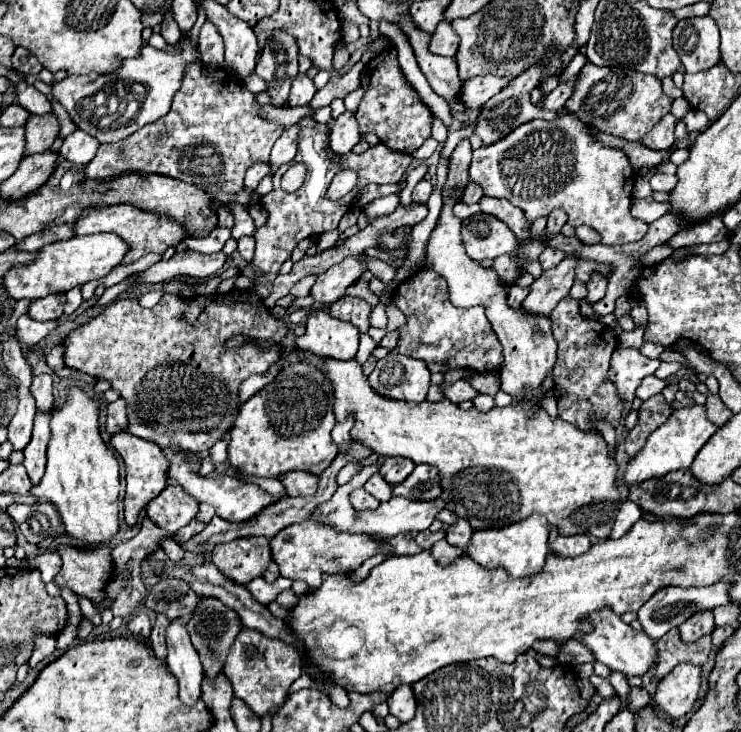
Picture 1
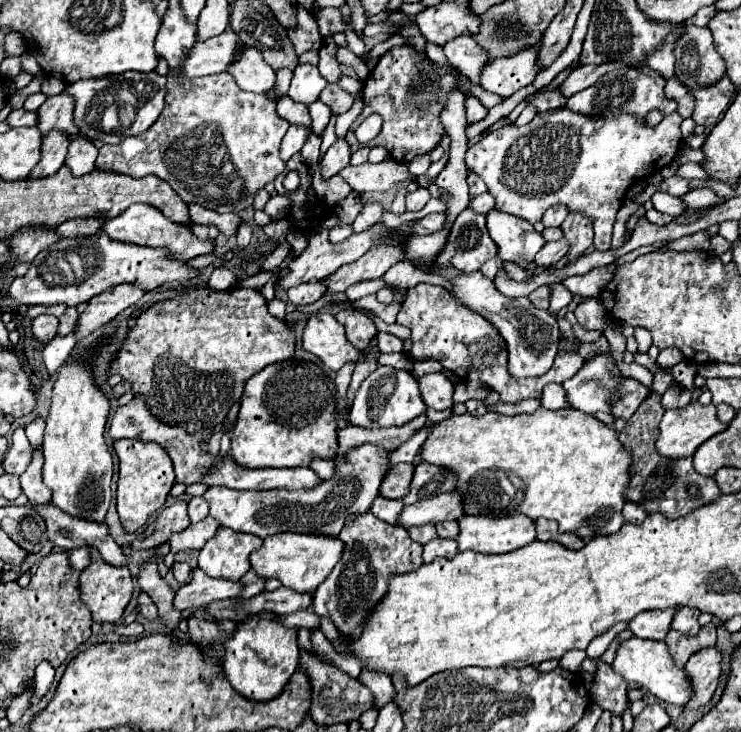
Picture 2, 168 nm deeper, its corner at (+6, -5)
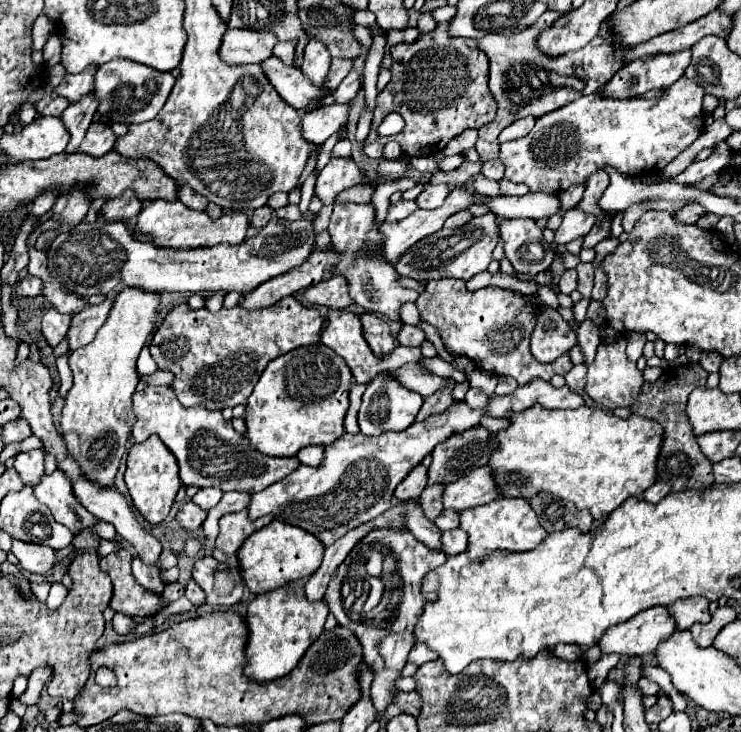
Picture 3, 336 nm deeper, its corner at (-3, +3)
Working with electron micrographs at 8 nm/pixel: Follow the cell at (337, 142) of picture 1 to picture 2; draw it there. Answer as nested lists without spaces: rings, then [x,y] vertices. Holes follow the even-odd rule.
[[[338,139],[324,155],[322,159],[322,169],[320,175],[324,181],[328,181],[330,177],[338,175],[344,167],[350,165],[350,147],[346,143],[346,139]]]

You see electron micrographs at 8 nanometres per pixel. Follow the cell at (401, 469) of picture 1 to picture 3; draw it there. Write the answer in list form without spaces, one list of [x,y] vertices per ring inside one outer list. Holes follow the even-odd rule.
[[[421,463],[407,475],[407,479],[403,479],[403,483],[399,483],[399,487],[395,489],[395,497],[399,501],[407,501],[413,497],[417,499],[425,489],[425,485],[427,485],[427,467]]]

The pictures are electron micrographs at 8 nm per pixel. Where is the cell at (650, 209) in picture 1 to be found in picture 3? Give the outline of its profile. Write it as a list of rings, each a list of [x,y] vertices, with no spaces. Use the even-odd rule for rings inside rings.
[[[685,205],[683,209],[679,209],[677,213],[673,213],[673,217],[681,223],[687,223],[687,225],[693,225],[701,215],[705,213],[705,209],[701,205]]]

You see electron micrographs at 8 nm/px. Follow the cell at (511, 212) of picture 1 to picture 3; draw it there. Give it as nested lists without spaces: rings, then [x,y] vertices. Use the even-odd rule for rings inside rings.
[[[503,219],[499,223],[503,249],[517,273],[537,275],[547,271],[555,253],[543,243],[543,233],[531,219]]]

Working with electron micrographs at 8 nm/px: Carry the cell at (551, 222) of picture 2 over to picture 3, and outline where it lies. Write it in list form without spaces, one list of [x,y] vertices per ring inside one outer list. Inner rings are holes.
[[[575,185],[575,187],[569,187],[567,191],[561,191],[561,193],[559,193],[559,203],[561,203],[561,207],[563,207],[563,213],[565,213],[567,209],[573,209],[573,207],[579,203],[579,199],[583,197],[583,191],[585,191],[583,185]]]

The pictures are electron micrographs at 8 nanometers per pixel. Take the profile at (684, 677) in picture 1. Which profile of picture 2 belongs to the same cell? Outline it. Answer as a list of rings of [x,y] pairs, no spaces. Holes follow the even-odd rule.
[[[706,647],[694,657],[690,657],[690,661],[684,665],[690,675],[690,681],[694,681],[694,699],[686,705],[686,709],[696,709],[712,699],[718,687],[718,679],[722,675],[720,663],[722,651],[718,647]]]

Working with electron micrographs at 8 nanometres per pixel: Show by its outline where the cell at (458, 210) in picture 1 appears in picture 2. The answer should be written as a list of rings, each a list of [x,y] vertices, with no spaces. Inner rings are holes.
[[[482,193],[482,195],[478,195],[478,197],[474,197],[474,199],[470,199],[470,205],[468,205],[472,211],[478,211],[478,213],[488,213],[488,211],[492,211],[494,209],[494,197],[492,197],[492,193]]]

